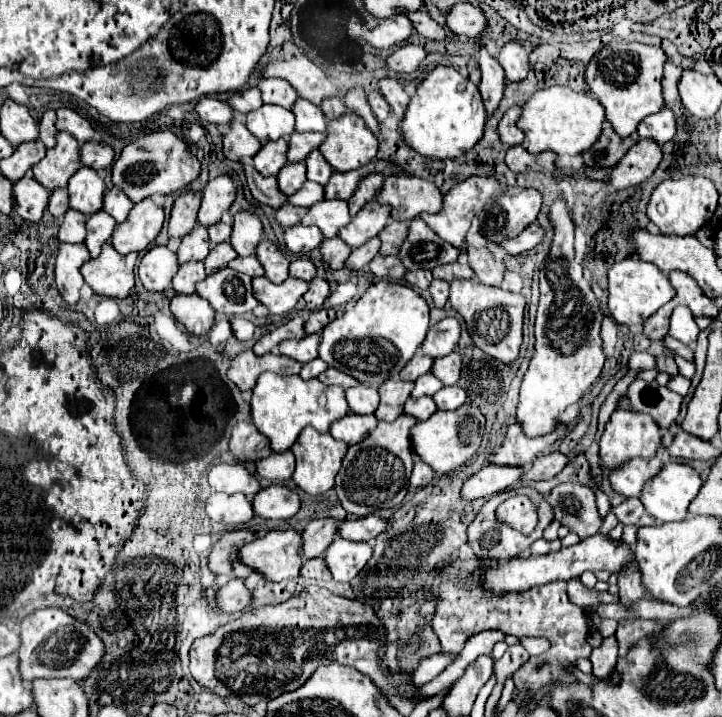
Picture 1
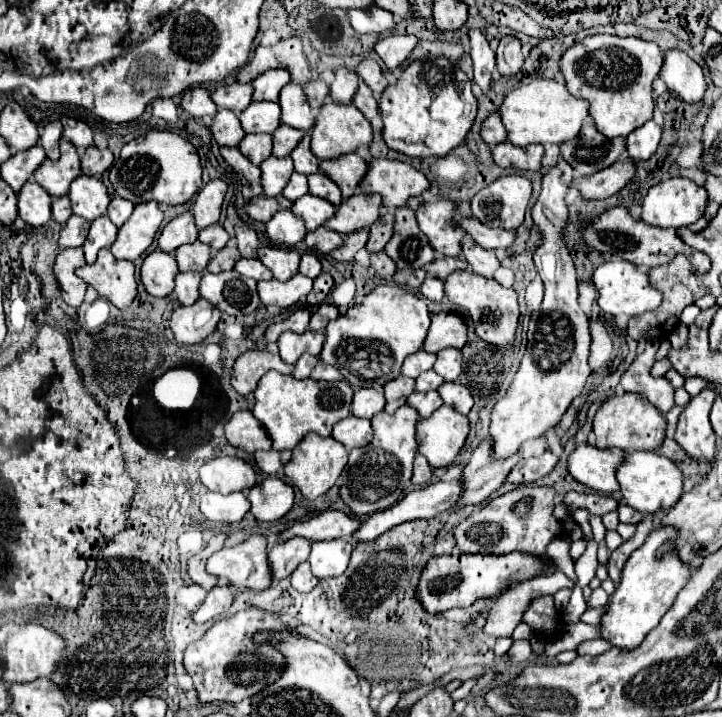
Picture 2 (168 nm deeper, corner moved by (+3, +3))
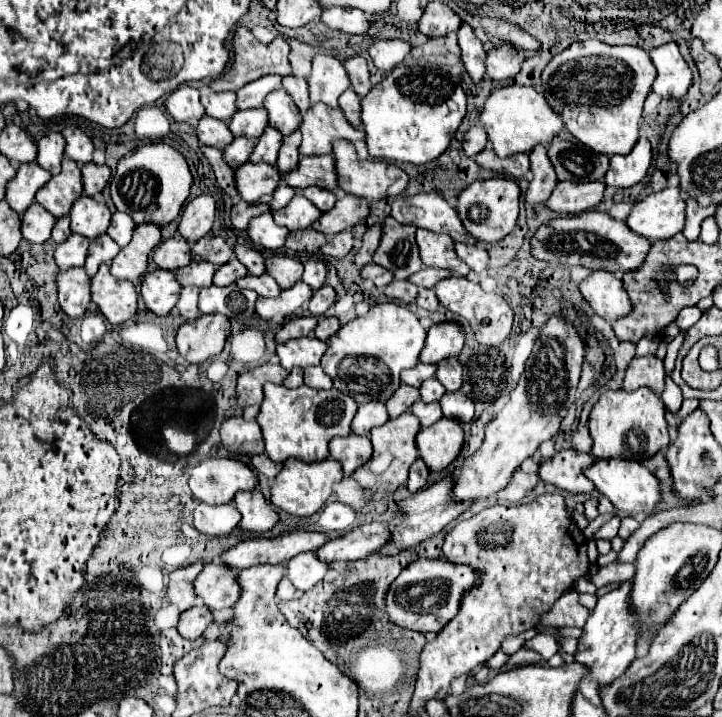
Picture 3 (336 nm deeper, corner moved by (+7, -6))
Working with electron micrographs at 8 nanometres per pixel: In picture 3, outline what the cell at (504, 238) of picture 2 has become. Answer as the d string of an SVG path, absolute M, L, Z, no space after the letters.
M420 193L420 195L402 195L392 203L392 217L404 225L416 225L430 229L434 233L446 233L458 243L466 245L484 245L472 237L462 225L454 207L450 207L438 193Z

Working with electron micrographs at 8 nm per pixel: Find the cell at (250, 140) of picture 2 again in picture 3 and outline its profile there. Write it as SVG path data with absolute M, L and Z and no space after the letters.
M236 137L226 149L224 149L224 159L226 163L230 163L230 167L238 169L240 165L250 161L250 155L256 147L254 139L246 139L246 137Z

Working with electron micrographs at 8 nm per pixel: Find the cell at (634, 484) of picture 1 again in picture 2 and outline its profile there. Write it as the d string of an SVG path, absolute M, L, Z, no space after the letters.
M578 444L568 456L568 474L596 492L612 494L620 490L616 482L616 468L624 458L626 452L618 448L600 450L590 444Z

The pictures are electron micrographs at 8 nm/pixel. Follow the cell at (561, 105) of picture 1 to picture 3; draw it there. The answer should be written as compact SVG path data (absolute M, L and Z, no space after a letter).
M508 85L496 89L484 103L480 123L486 127L492 149L498 157L510 157L516 153L530 153L536 145L548 147L554 137L564 129L562 117L548 105L544 93L534 87Z

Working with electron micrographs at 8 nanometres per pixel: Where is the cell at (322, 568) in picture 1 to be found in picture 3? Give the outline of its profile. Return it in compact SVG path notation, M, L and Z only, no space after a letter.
M286 577L278 583L278 591L276 591L276 597L278 597L278 599L284 599L284 601L286 601L286 599L300 599L302 595L304 595L304 593L302 593L300 589L296 589Z

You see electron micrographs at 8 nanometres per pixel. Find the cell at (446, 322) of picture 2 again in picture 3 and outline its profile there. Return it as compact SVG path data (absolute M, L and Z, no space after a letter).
M436 323L428 329L426 345L422 349L422 363L438 363L440 359L458 355L464 347L464 331L458 323Z

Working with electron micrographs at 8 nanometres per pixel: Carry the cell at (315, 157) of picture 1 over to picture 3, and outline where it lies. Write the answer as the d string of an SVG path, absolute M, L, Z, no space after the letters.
M294 131L294 135L284 137L282 151L280 151L278 163L276 163L276 167L278 167L280 173L288 173L288 171L294 171L298 167L298 163L300 163L300 153L298 153L300 141L302 141L300 131Z

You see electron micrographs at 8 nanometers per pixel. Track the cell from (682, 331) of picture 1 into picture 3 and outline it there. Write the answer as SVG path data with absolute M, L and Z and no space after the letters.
M684 307L676 319L676 325L680 331L686 331L690 329L698 319L702 317L702 311L698 307Z

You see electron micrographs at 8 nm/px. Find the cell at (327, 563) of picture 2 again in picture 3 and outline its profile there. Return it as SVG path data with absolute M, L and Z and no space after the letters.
M308 551L296 555L286 563L286 577L294 583L294 587L308 591L324 579L328 569L330 569L328 561L322 561L314 551Z

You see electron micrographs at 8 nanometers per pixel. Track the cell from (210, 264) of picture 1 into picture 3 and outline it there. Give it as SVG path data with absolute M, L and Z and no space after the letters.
M230 259L228 263L224 263L224 265L220 265L216 269L216 273L214 273L214 285L218 285L218 287L230 285L230 283L234 283L236 279L240 279L246 273L248 273L246 267L238 259Z

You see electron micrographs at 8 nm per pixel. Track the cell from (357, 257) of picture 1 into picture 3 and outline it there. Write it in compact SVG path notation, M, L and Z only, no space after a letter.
M342 231L338 235L334 235L324 247L322 247L322 255L328 259L342 259L346 257L350 251L354 249L354 235L350 231Z

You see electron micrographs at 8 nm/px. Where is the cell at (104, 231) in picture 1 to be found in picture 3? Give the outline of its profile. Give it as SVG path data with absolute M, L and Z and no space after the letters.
M106 233L92 239L90 247L88 247L88 257L84 263L88 277L94 277L100 263L110 263L118 255L118 251L120 251L120 245L114 243L114 239L110 239L110 235L106 235Z

